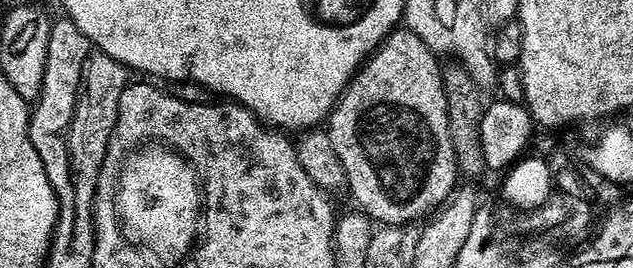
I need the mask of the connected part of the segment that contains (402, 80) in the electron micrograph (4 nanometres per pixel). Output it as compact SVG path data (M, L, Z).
M398 27L353 74L327 118L327 132L331 135L331 143L335 143L339 163L343 163L345 183L348 192L353 192L357 200L356 208L381 225L420 222L440 209L449 200L449 194L458 188L459 174L447 123L442 68L438 54L432 53L419 35L407 27Z

